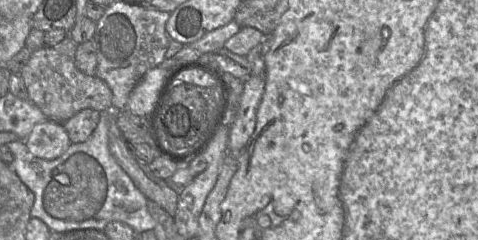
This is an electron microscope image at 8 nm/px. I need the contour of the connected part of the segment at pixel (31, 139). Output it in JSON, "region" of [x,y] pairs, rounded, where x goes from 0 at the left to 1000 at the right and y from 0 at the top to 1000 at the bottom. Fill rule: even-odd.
{"region":[[[105,500],[75,517],[50,583],[61,633],[92,667],[126,654],[149,604],[130,517]]]}

